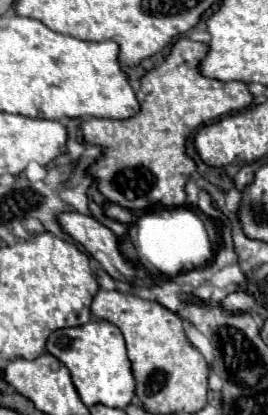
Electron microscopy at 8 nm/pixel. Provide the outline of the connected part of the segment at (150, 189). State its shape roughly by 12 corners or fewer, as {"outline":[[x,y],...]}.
{"outline":[[180,37],[130,119],[82,121],[88,173],[126,209],[186,205],[186,137],[252,103]]}

